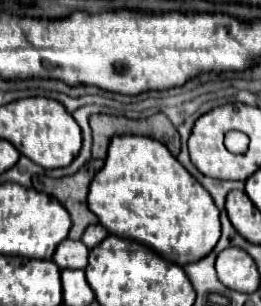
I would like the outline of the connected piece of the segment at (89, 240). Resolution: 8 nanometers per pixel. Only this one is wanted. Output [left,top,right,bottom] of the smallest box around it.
[82,225,108,249]

